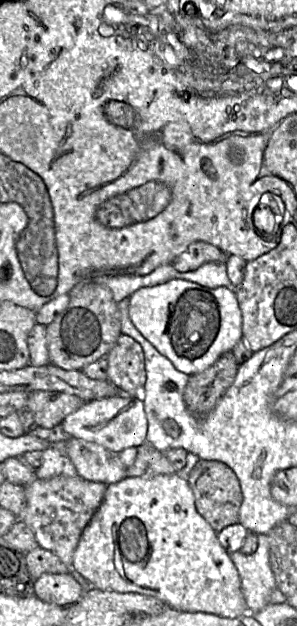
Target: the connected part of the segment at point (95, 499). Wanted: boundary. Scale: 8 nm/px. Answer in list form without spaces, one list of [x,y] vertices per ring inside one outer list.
[[[56,476],[50,479],[36,478],[24,486],[26,506],[18,517],[34,533],[38,545],[60,558],[72,570],[74,552],[81,535],[102,504],[107,486],[80,476]]]

